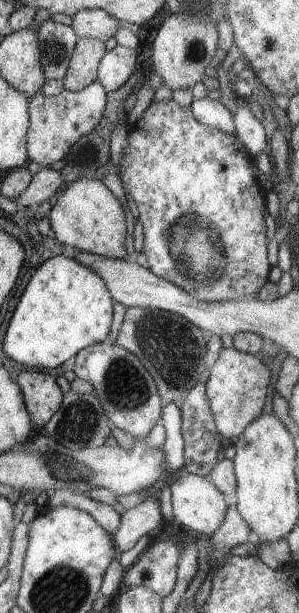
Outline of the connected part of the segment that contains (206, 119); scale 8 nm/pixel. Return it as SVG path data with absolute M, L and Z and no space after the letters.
M208 97L199 100L194 99L189 109L192 116L203 125L231 135L236 134L233 116L220 101L213 101Z

